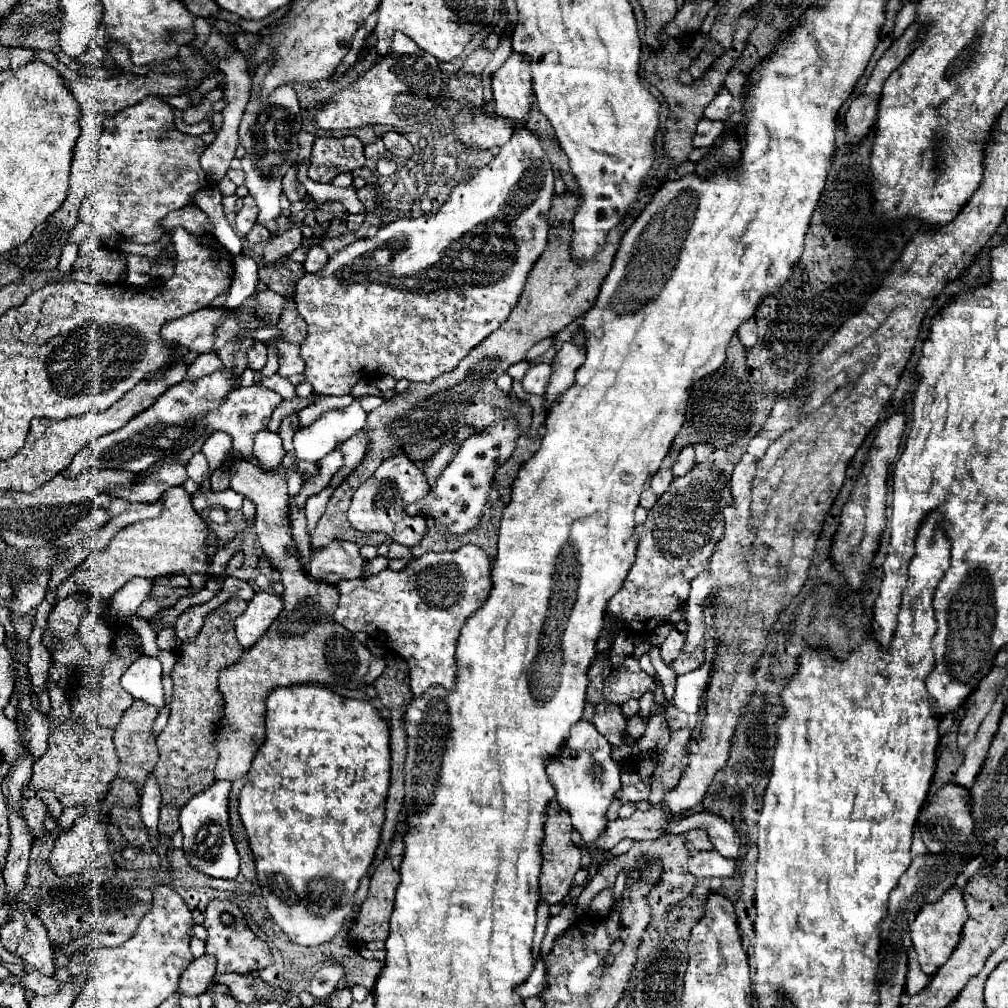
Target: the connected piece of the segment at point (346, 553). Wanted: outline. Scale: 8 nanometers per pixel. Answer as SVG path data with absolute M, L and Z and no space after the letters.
M334 540L322 550L312 550L310 576L316 582L338 584L346 578L358 578L362 574L364 560L358 554L358 544Z

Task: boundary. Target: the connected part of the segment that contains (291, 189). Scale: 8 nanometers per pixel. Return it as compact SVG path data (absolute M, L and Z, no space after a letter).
M294 164L288 172L286 172L286 176L284 176L284 194L286 194L286 198L290 200L290 202L298 202L298 200L302 200L302 198L306 198L306 188L302 188L302 184L300 182L296 182L296 170L298 170L298 164Z

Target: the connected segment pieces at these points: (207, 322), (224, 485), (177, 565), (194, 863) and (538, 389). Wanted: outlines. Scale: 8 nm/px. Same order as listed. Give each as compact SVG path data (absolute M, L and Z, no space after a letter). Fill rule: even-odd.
M202 308L188 316L170 320L162 326L162 338L168 342L180 342L188 350L196 354L204 354L212 350L214 344L214 328L216 322L222 318L222 308L208 310Z
M222 468L212 472L212 492L222 492L230 488L230 474Z
M168 488L162 494L162 512L152 520L142 520L128 524L120 528L110 544L96 556L88 556L70 576L68 582L72 592L74 588L82 588L94 596L100 596L104 600L110 600L126 582L130 582L136 576L156 578L164 574L180 574L192 580L194 590L202 590L206 578L202 578L206 564L206 522L202 516L192 508L190 496L184 488ZM194 578L198 582L194 584ZM200 586L200 588L196 588Z
M214 782L204 792L198 792L192 796L180 810L180 830L184 834L184 854L188 858L188 864L212 878L224 878L224 880L236 880L238 876L238 852L232 842L230 824L228 824L228 794L230 786L226 782Z
M534 364L530 366L530 370L526 372L524 380L522 380L522 386L526 392L530 394L544 394L546 392L546 384L550 380L550 374L552 374L552 366L550 364Z

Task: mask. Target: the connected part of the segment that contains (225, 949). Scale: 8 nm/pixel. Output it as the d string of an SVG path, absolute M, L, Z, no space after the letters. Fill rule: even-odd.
M212 900L206 910L206 920L204 928L208 930L208 942L206 942L206 954L214 954L218 960L216 972L236 972L236 974L246 974L246 972L256 972L260 968L266 968L272 964L272 954L266 942L262 942L246 924L244 914L240 908L228 900ZM228 912L234 916L232 924L222 922L222 914Z

